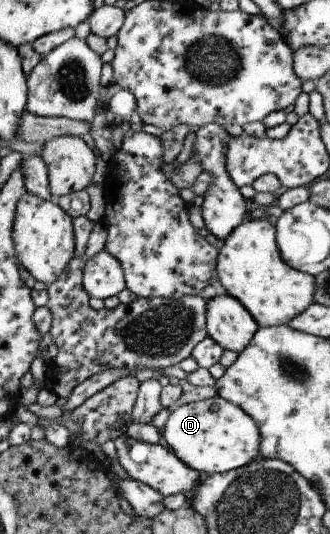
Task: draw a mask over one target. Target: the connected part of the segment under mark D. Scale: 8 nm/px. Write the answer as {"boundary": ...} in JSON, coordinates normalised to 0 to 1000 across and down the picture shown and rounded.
{"boundary":[[[661,742],[545,758],[512,770],[500,796],[485,803],[485,818],[488,830],[548,867],[621,890],[703,882],[748,871],[767,856],[782,854],[779,796],[724,762]]]}

